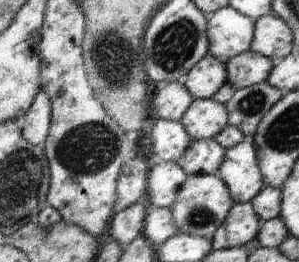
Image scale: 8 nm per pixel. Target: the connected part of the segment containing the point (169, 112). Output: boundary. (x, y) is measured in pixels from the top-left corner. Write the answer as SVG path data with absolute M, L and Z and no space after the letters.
M178 81L154 88L152 98L155 115L167 121L179 121L194 100L190 91Z

